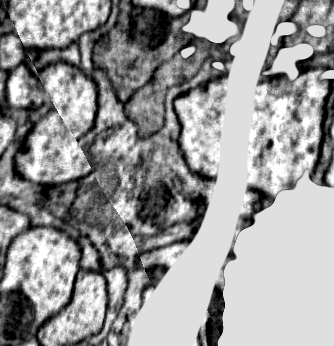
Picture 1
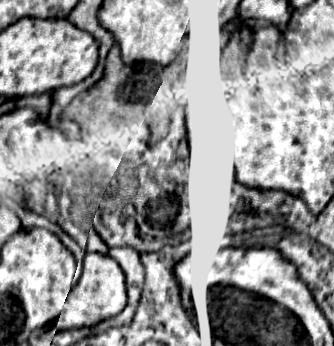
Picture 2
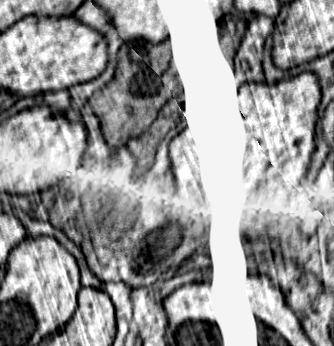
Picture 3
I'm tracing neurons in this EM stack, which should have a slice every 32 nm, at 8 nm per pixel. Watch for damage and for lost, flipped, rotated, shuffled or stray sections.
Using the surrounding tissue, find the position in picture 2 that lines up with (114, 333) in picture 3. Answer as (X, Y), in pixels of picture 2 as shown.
(123, 299)

